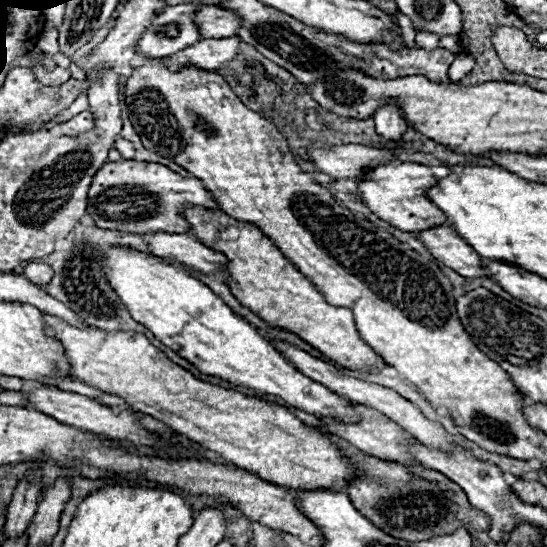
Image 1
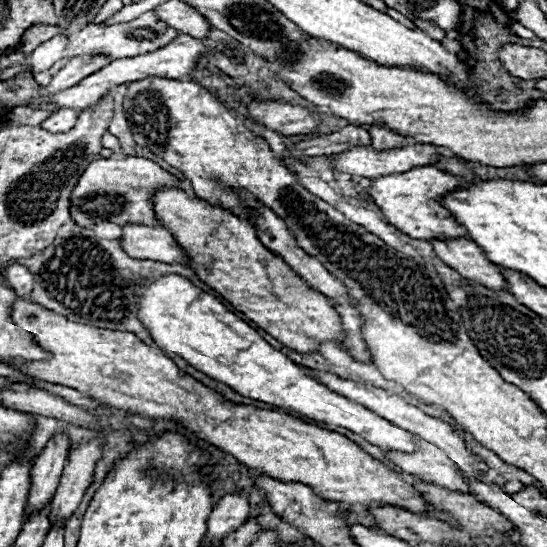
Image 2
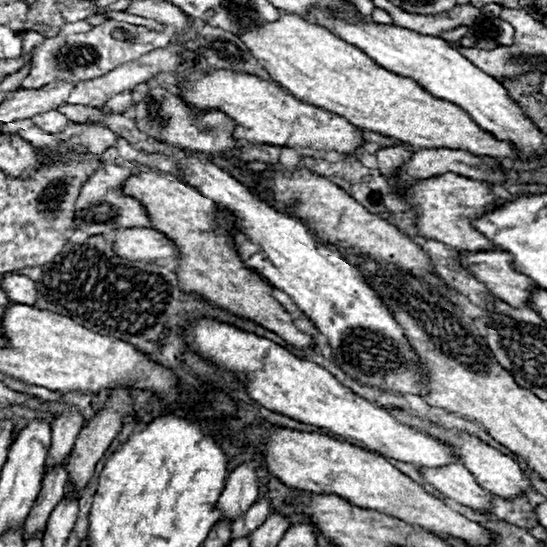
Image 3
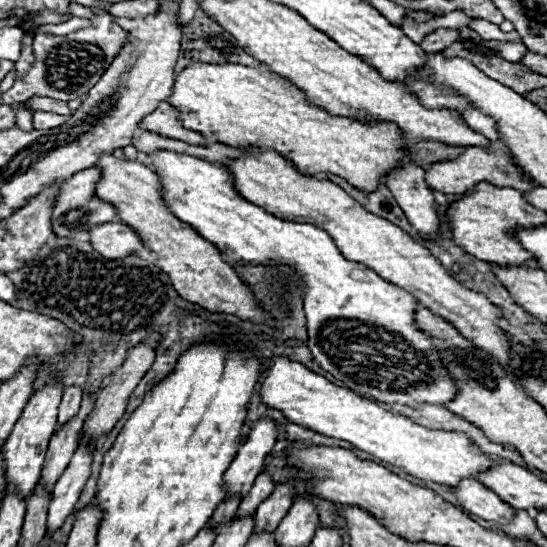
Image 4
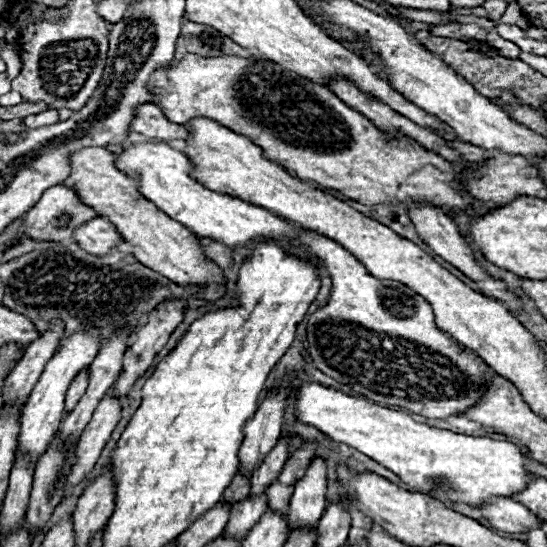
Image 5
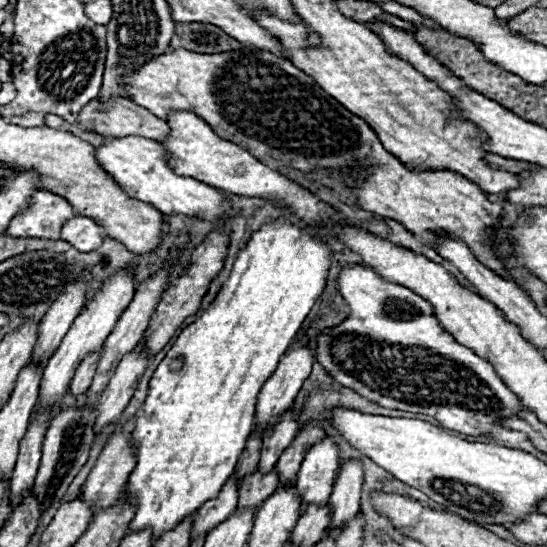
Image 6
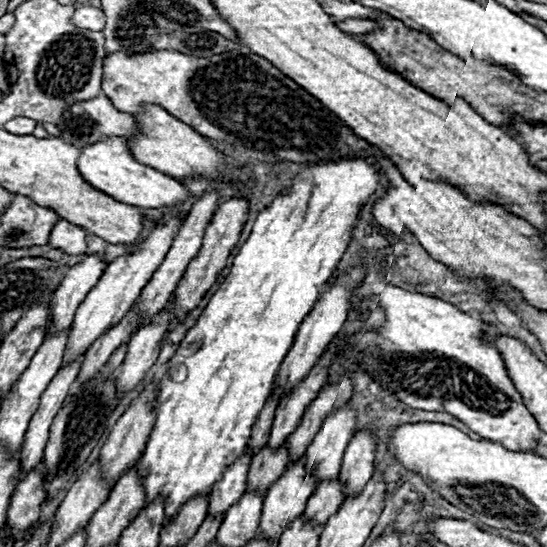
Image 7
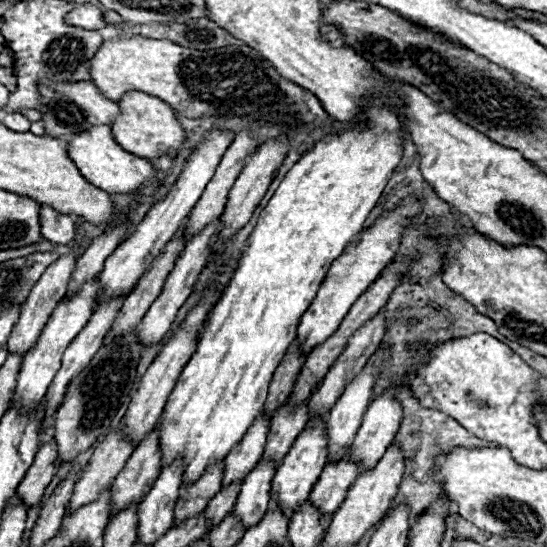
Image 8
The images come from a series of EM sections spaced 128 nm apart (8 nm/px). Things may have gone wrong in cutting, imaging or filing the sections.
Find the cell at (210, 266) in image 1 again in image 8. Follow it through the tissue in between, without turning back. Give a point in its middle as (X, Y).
(59, 229)

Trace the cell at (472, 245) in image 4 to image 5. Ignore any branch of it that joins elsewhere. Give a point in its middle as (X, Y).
(520, 237)

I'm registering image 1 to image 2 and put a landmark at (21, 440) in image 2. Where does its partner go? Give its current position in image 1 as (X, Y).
(13, 437)

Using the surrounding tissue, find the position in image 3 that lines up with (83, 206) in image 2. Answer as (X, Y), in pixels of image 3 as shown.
(98, 212)

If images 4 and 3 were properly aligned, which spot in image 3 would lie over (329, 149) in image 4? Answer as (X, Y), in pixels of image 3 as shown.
(322, 146)

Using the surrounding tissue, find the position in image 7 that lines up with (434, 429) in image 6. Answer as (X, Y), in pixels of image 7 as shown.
(436, 423)

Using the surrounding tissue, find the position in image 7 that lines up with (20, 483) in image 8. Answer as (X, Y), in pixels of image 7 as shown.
(18, 489)

